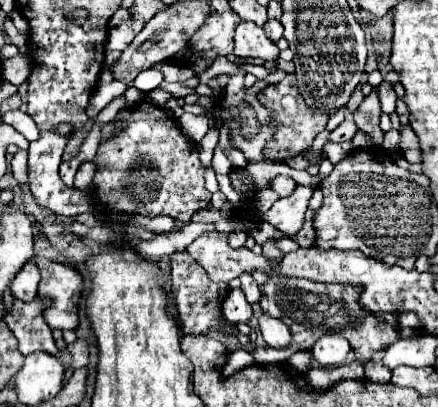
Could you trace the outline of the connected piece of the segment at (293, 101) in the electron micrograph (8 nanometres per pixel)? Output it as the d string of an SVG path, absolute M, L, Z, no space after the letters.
M286 74L284 80L280 80L274 86L266 86L258 94L258 102L270 112L270 116L272 116L272 128L274 128L272 140L264 146L264 160L266 162L284 164L286 158L294 158L294 154L306 152L312 146L312 140L316 138L316 134L320 134L326 128L328 116L324 112L320 112L320 110L312 112L304 104L304 98L298 92L296 76L294 74Z

